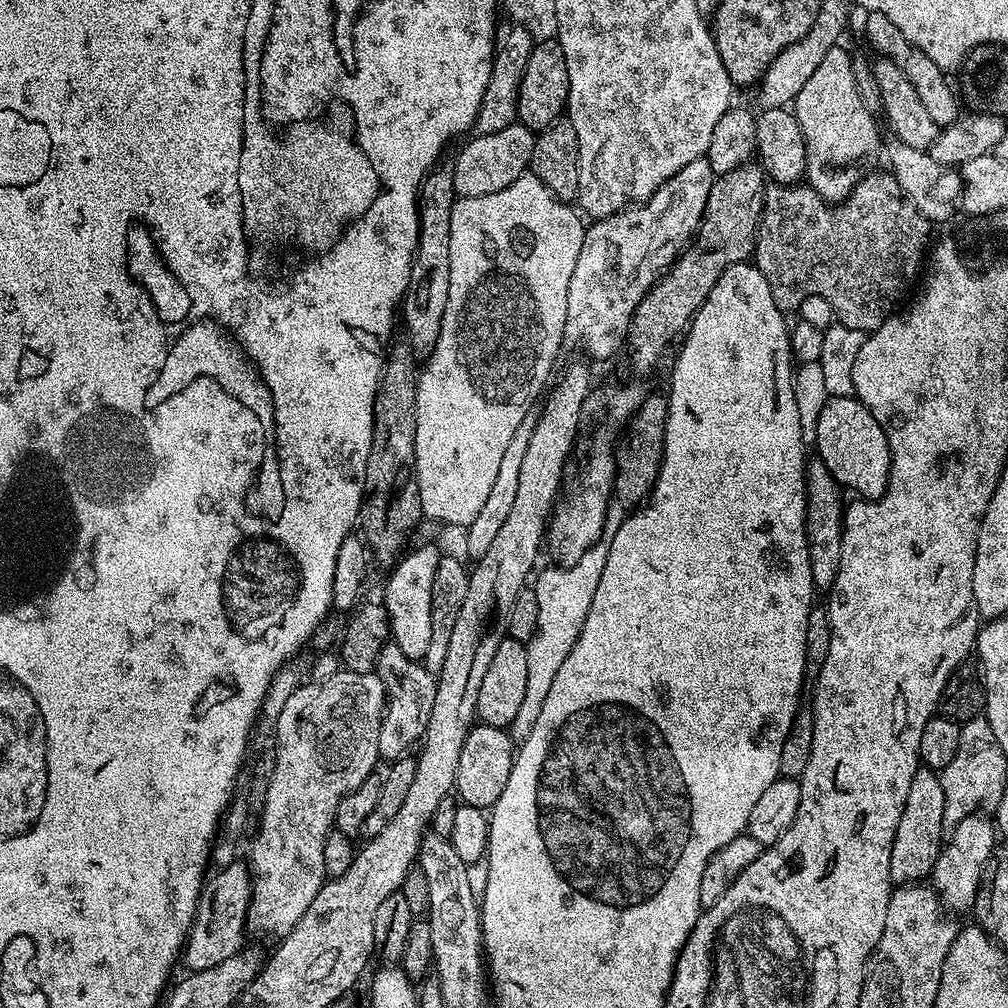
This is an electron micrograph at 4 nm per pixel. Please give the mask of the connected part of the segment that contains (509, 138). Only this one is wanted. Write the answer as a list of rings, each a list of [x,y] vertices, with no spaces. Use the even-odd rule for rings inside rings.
[[[519,122],[506,126],[506,130],[498,130],[485,136],[473,135],[472,141],[457,154],[452,164],[454,193],[457,197],[485,196],[498,190],[506,190],[510,182],[514,182],[529,171],[537,133],[531,132],[527,126]]]

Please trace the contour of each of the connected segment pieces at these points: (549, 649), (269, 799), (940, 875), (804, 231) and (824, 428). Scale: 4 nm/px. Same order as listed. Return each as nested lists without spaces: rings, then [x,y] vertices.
[[[552,572],[548,581],[536,588],[538,598],[538,626],[531,640],[527,641],[526,654],[526,696],[522,698],[522,706],[510,726],[513,737],[523,738],[530,734],[534,722],[538,722],[538,713],[542,711],[542,702],[546,702],[546,694],[550,694],[550,686],[554,682],[554,674],[558,674],[558,666],[566,662],[574,642],[580,637],[582,626],[586,622],[586,614],[592,601],[591,591],[564,592],[568,584],[568,576],[564,572]]]
[[[339,670],[332,678],[320,683],[308,682],[304,688],[298,686],[274,729],[276,735],[276,765],[270,778],[266,794],[264,811],[258,817],[260,829],[252,840],[252,860],[250,868],[254,873],[252,881],[252,901],[248,906],[247,927],[256,932],[289,932],[296,925],[298,918],[306,914],[310,902],[314,902],[318,890],[322,890],[324,881],[324,863],[322,850],[324,839],[333,831],[336,823],[338,802],[350,790],[362,784],[371,772],[377,771],[376,760],[381,759],[378,750],[380,724],[384,721],[386,697],[384,683],[375,671],[366,674],[354,674]]]
[[[973,814],[962,818],[962,822],[958,822],[947,833],[936,859],[936,864],[932,867],[931,887],[935,888],[941,905],[953,913],[964,912],[967,908],[969,911],[975,905],[984,867],[986,867],[989,858],[992,856],[992,849],[998,843],[998,832],[993,821],[989,817],[987,820],[984,816],[987,815]]]
[[[873,170],[864,176],[839,206],[823,200],[804,182],[769,183],[765,187],[764,213],[756,229],[754,263],[766,278],[766,286],[770,286],[770,294],[774,294],[774,302],[781,312],[795,313],[808,295],[821,295],[832,307],[832,315],[839,323],[865,333],[876,331],[893,315],[895,304],[903,298],[912,279],[921,275],[920,263],[926,260],[929,247],[930,221],[916,209],[914,202],[910,202],[891,171],[880,171]]]
[[[855,395],[825,399],[816,416],[815,455],[824,464],[836,483],[848,488],[857,497],[876,500],[884,495],[890,478],[890,446],[878,418],[857,400]]]

